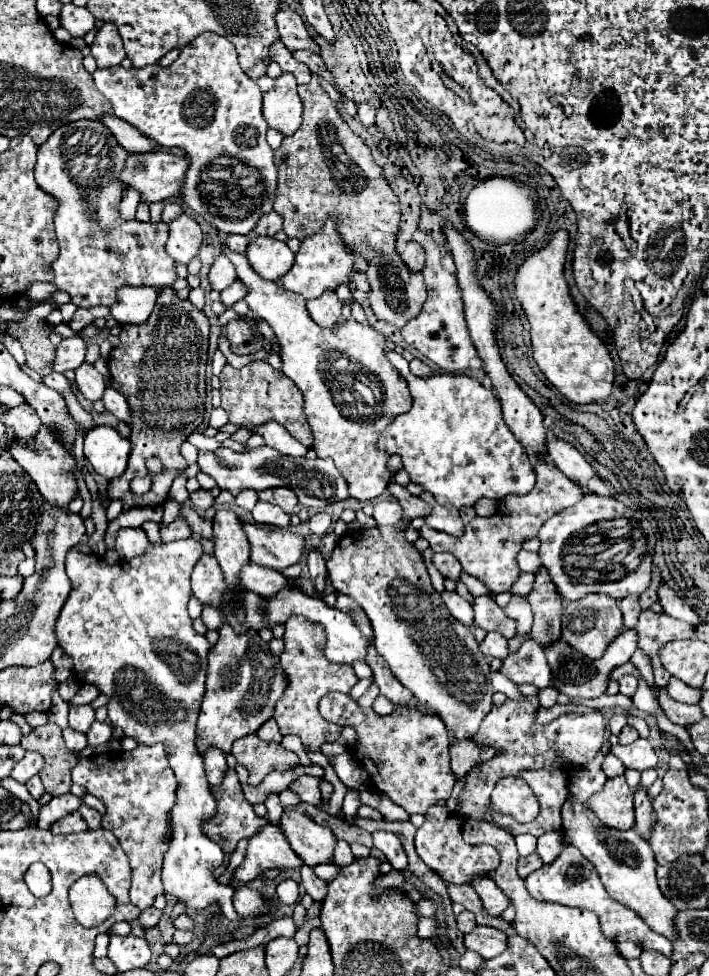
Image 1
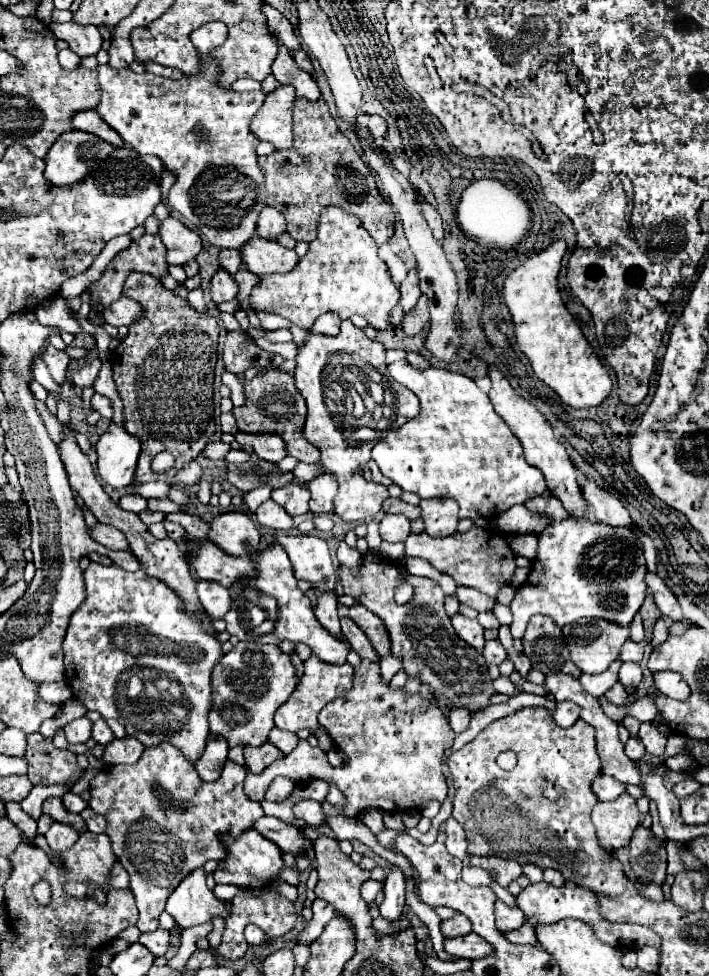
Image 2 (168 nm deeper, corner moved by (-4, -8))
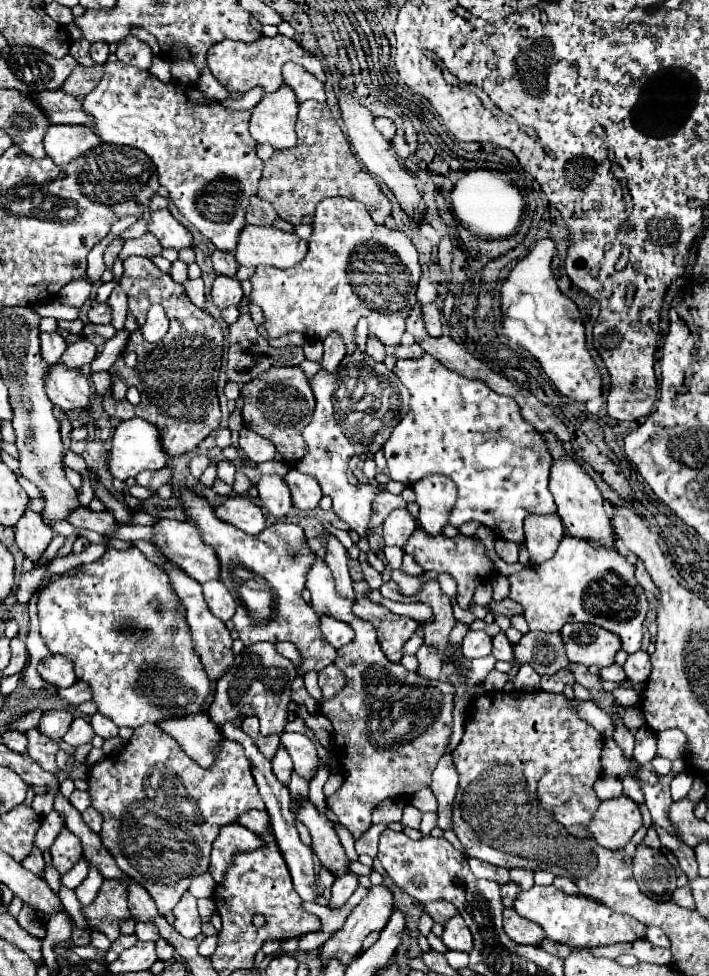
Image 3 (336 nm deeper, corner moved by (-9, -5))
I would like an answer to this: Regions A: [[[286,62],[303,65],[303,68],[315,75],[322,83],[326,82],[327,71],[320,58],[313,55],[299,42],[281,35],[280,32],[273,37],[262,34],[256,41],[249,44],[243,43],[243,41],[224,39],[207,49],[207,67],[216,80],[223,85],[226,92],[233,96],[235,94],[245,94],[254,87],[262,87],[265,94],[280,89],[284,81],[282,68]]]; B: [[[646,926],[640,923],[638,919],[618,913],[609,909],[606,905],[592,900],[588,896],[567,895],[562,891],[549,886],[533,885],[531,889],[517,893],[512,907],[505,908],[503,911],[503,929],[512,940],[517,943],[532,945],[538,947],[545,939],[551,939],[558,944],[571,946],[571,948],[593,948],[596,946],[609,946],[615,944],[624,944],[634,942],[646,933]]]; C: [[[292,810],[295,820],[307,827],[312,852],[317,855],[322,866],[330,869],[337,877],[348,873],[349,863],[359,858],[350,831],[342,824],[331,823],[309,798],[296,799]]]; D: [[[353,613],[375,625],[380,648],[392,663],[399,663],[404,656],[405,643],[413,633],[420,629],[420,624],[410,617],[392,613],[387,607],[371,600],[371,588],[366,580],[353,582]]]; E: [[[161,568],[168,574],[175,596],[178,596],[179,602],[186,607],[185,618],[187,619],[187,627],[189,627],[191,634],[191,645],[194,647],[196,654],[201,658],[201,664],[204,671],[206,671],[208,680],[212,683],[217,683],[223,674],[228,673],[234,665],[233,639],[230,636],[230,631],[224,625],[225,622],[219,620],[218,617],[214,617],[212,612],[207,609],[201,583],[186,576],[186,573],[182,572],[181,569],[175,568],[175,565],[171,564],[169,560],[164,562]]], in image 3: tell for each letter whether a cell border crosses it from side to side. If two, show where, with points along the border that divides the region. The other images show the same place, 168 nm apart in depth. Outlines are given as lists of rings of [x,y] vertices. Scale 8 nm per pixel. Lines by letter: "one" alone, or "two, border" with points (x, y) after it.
A: one
B: two, border (512, 907), (519, 916), (533, 921), (547, 938)
C: two, border (335, 824), (336, 836), (350, 862)
D: one
E: one

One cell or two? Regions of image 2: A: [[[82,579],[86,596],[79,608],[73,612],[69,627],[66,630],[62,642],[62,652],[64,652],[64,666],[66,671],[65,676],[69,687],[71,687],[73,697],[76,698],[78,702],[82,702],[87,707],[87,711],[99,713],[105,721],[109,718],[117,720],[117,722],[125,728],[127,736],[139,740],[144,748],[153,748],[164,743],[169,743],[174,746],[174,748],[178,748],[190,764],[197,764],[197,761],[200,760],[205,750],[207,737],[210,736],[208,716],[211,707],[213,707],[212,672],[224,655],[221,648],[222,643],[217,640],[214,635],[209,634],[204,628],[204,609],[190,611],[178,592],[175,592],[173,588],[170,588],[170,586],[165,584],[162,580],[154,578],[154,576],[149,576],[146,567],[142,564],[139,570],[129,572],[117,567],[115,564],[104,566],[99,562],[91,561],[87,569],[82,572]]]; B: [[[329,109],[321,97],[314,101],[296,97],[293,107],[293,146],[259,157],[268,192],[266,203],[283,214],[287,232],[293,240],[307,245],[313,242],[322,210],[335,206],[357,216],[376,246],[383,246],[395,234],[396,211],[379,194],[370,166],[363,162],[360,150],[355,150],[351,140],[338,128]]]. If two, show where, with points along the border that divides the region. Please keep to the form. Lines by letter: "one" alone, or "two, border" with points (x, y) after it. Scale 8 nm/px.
A: one
B: one

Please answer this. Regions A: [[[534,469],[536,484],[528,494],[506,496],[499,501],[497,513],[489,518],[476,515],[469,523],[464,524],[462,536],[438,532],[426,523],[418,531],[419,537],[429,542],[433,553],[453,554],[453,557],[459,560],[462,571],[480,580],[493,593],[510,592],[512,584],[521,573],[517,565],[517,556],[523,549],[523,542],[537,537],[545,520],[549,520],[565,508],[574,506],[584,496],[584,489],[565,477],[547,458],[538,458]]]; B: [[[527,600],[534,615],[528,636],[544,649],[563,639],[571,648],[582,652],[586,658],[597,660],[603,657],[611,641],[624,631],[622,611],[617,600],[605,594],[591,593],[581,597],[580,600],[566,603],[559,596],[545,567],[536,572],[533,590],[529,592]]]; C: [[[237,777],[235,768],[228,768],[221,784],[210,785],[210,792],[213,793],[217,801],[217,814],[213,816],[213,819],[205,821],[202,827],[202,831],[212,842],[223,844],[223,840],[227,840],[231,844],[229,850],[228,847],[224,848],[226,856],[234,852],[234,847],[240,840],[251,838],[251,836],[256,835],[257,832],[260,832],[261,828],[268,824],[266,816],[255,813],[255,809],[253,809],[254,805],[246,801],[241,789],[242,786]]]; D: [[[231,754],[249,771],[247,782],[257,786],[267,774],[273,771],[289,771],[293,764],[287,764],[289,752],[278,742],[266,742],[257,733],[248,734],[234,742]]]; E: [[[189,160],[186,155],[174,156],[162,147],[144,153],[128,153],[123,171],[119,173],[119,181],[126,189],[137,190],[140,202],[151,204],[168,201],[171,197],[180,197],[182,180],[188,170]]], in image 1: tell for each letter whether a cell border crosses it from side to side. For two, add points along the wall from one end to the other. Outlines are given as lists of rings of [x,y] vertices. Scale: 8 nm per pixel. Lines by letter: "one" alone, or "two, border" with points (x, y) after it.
A: one
B: two, border (565, 602), (561, 612), (562, 638)
C: one
D: one
E: one

